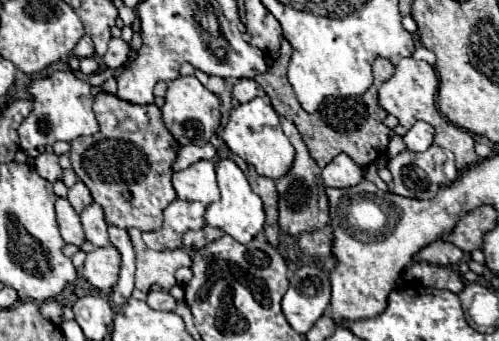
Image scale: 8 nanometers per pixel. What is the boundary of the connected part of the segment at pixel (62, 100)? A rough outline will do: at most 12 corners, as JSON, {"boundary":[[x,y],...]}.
{"boundary":[[74,72],[26,84],[20,148],[98,132],[92,86]]}

